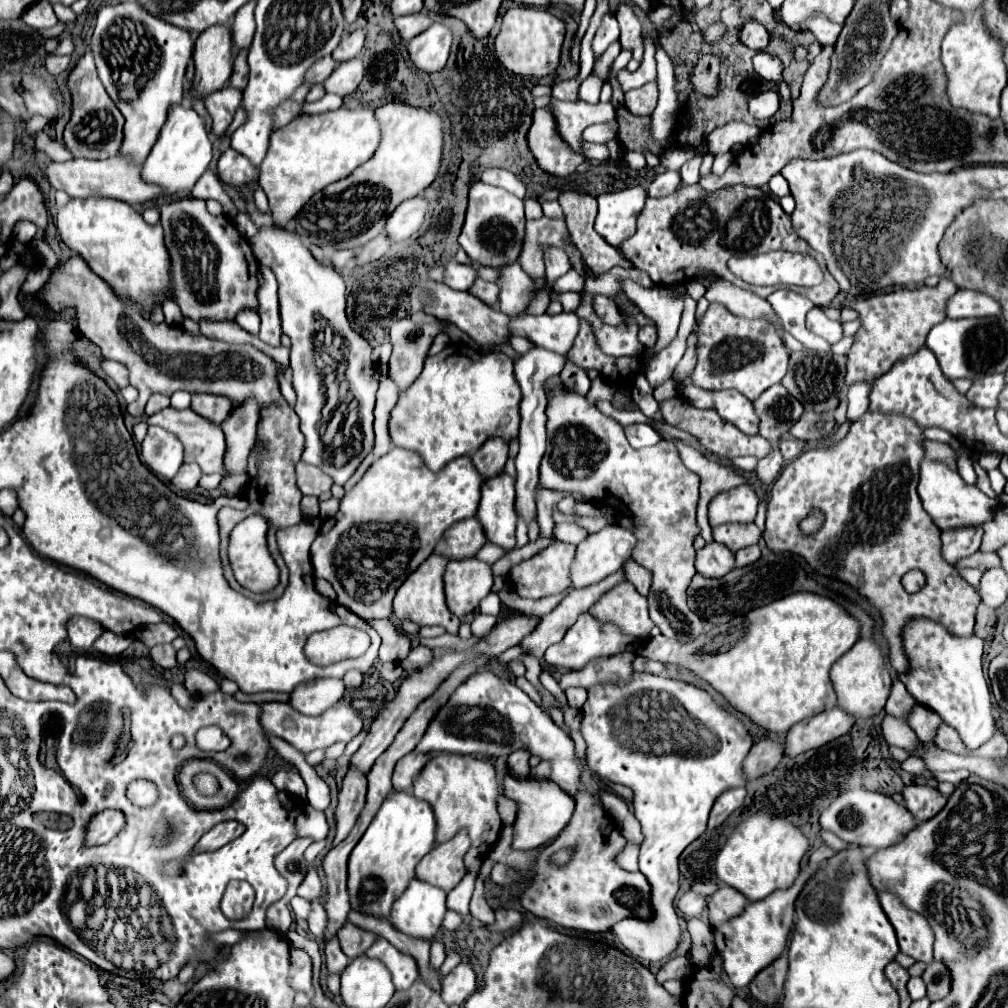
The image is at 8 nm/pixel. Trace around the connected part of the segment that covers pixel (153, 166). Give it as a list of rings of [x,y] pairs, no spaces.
[[[176,104],[168,114],[168,122],[160,132],[158,142],[146,158],[140,176],[146,184],[158,186],[162,190],[162,196],[174,196],[184,190],[190,190],[196,184],[196,180],[206,172],[210,160],[212,142],[208,138],[202,116],[198,116],[198,112],[188,104]]]

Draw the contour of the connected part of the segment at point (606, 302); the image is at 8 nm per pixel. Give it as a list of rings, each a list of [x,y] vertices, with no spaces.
[[[596,294],[596,296],[592,296],[592,306],[594,306],[596,316],[600,316],[606,324],[610,324],[610,326],[622,326],[624,324],[622,314],[618,312],[616,304],[610,298]]]

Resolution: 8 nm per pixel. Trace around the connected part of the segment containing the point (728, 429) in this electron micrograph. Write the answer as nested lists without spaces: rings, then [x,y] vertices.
[[[676,398],[672,400],[666,400],[660,404],[660,410],[662,410],[662,416],[664,420],[678,428],[678,430],[684,430],[688,432],[690,436],[694,436],[706,450],[710,450],[712,454],[720,456],[720,458],[736,458],[736,456],[756,456],[756,458],[764,458],[768,452],[770,452],[770,444],[762,438],[762,436],[746,436],[742,434],[734,424],[728,424],[724,418],[720,418],[714,410],[698,410],[694,408],[692,404],[688,402],[680,402]]]

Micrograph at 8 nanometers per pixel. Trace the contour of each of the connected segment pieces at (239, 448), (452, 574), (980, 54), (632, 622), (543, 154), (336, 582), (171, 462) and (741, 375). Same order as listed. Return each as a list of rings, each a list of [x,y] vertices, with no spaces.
[[[246,400],[240,406],[236,406],[230,412],[230,416],[220,424],[224,428],[228,444],[224,460],[228,476],[248,472],[248,452],[252,452],[252,444],[256,442],[256,424],[260,420],[258,412],[258,404],[254,400]]]
[[[478,558],[450,560],[444,572],[444,594],[448,610],[462,618],[472,614],[480,600],[492,590],[492,568]]]
[[[982,10],[966,14],[964,22],[950,28],[942,42],[942,64],[948,78],[946,92],[950,104],[976,114],[984,114],[992,120],[1000,114],[1000,92],[1006,86],[1006,66],[1002,62],[1004,44],[994,40],[982,20]]]
[[[624,580],[624,584],[616,584],[612,592],[604,594],[590,608],[590,614],[602,622],[612,622],[620,626],[624,634],[630,634],[640,640],[650,638],[650,630],[654,628],[648,616],[646,598],[628,580]]]
[[[548,106],[534,110],[532,126],[528,128],[528,148],[536,160],[536,164],[556,176],[566,178],[576,170],[576,166],[582,162],[578,154],[574,154],[566,142],[558,136],[554,116],[550,114]]]
[[[402,448],[390,450],[368,468],[368,472],[350,492],[346,492],[340,502],[340,510],[332,518],[332,524],[322,524],[310,548],[314,576],[328,580],[338,594],[338,604],[356,616],[364,620],[390,618],[392,600],[400,584],[432,554],[436,542],[452,524],[476,514],[480,486],[482,476],[472,466],[470,456],[460,456],[448,462],[440,472],[430,472],[418,454]]]
[[[148,426],[148,434],[142,442],[142,462],[160,478],[172,480],[182,466],[180,440],[160,426]]]
[[[710,302],[704,316],[696,322],[694,334],[698,356],[696,366],[690,372],[690,380],[702,390],[734,388],[748,400],[756,400],[764,390],[780,384],[788,372],[788,348],[768,322],[746,320],[732,314],[722,304]]]

